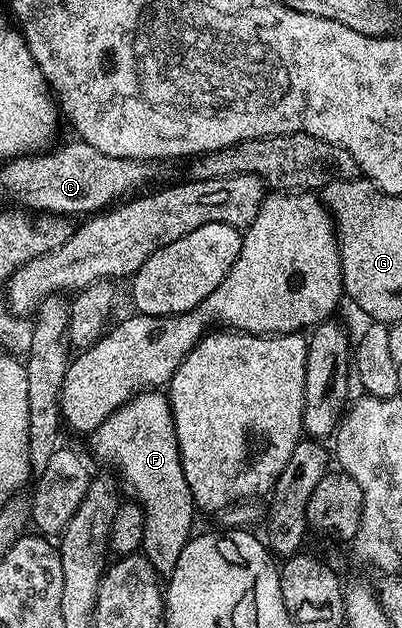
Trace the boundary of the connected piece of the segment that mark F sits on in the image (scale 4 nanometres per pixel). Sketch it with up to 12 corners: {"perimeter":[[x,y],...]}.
{"perimeter":[[167,393],[86,442],[143,508],[144,557],[172,574],[198,507]]}

